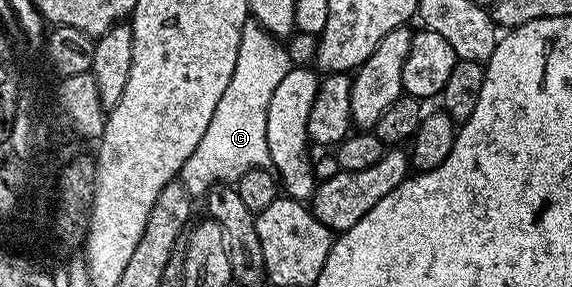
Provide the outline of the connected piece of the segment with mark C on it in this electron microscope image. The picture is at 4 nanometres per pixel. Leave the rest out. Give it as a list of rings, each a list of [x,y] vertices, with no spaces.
[[[250,18],[243,26],[234,76],[226,86],[210,125],[178,175],[189,195],[203,197],[212,186],[234,184],[246,172],[267,169],[271,163],[266,143],[268,104],[280,81],[288,74],[292,61],[279,41]]]

